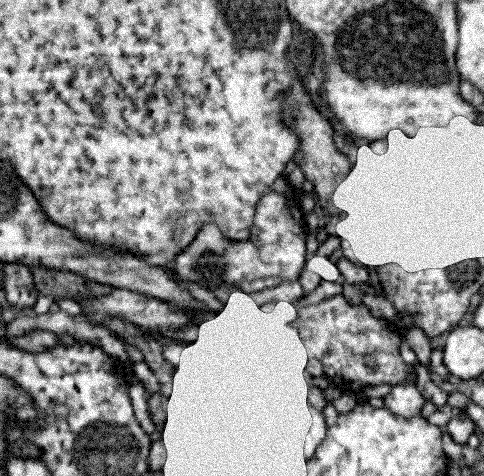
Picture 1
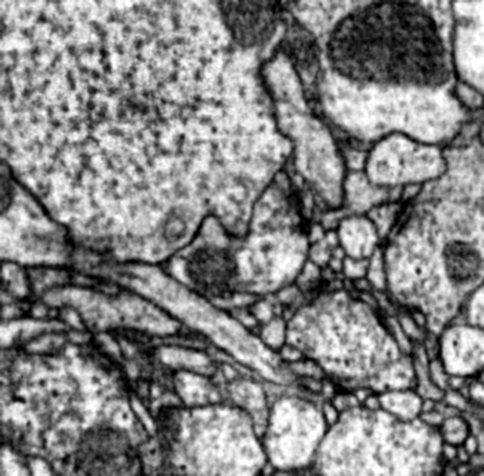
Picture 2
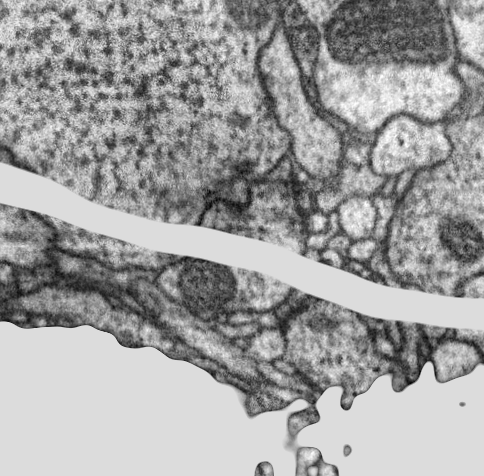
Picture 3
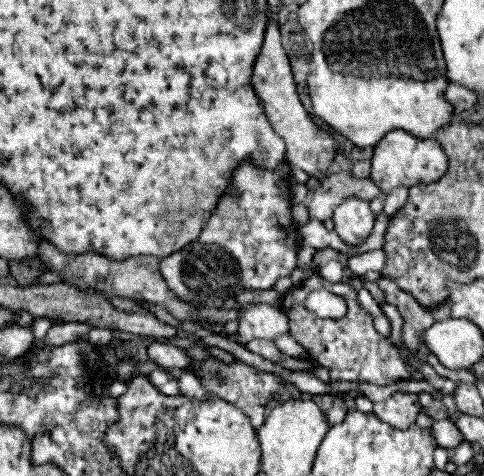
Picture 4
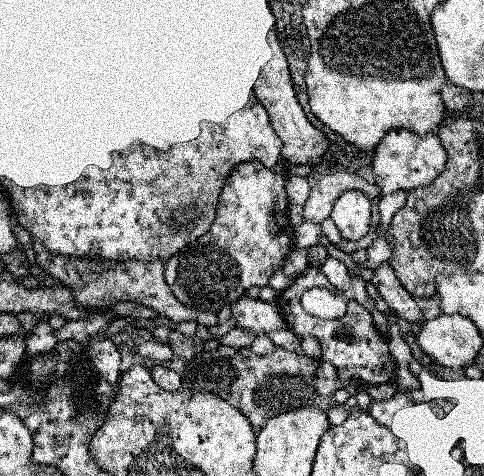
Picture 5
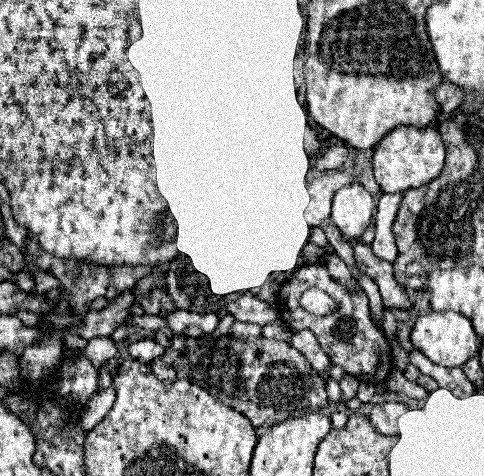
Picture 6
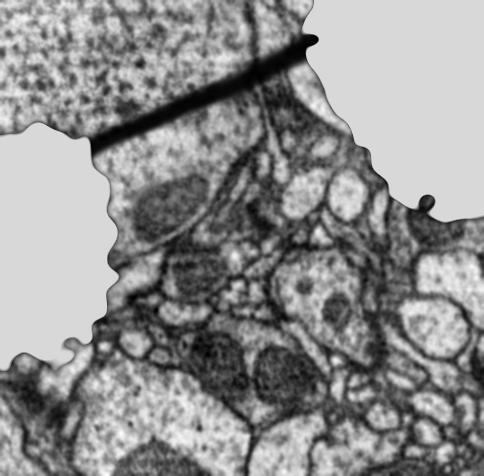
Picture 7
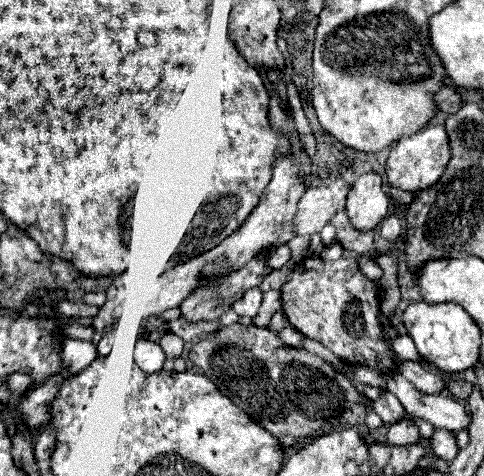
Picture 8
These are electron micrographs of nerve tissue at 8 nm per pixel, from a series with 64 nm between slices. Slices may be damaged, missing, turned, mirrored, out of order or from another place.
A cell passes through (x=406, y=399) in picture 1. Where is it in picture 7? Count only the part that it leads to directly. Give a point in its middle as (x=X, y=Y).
(x=384, y=416)

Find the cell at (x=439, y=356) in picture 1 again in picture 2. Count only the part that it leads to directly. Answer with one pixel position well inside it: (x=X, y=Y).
(x=444, y=381)

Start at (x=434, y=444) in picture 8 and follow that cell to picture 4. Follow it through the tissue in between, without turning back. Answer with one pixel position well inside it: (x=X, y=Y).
(x=447, y=436)

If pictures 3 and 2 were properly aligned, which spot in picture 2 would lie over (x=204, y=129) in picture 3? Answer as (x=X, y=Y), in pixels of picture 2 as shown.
(x=201, y=142)

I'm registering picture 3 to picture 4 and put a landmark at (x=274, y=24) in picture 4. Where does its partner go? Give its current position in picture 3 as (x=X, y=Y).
(x=277, y=13)

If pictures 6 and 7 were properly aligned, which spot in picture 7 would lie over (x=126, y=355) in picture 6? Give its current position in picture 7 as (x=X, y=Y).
(x=120, y=344)

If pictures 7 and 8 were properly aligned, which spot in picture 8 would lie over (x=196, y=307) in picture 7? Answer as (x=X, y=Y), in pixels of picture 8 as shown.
(x=212, y=320)

